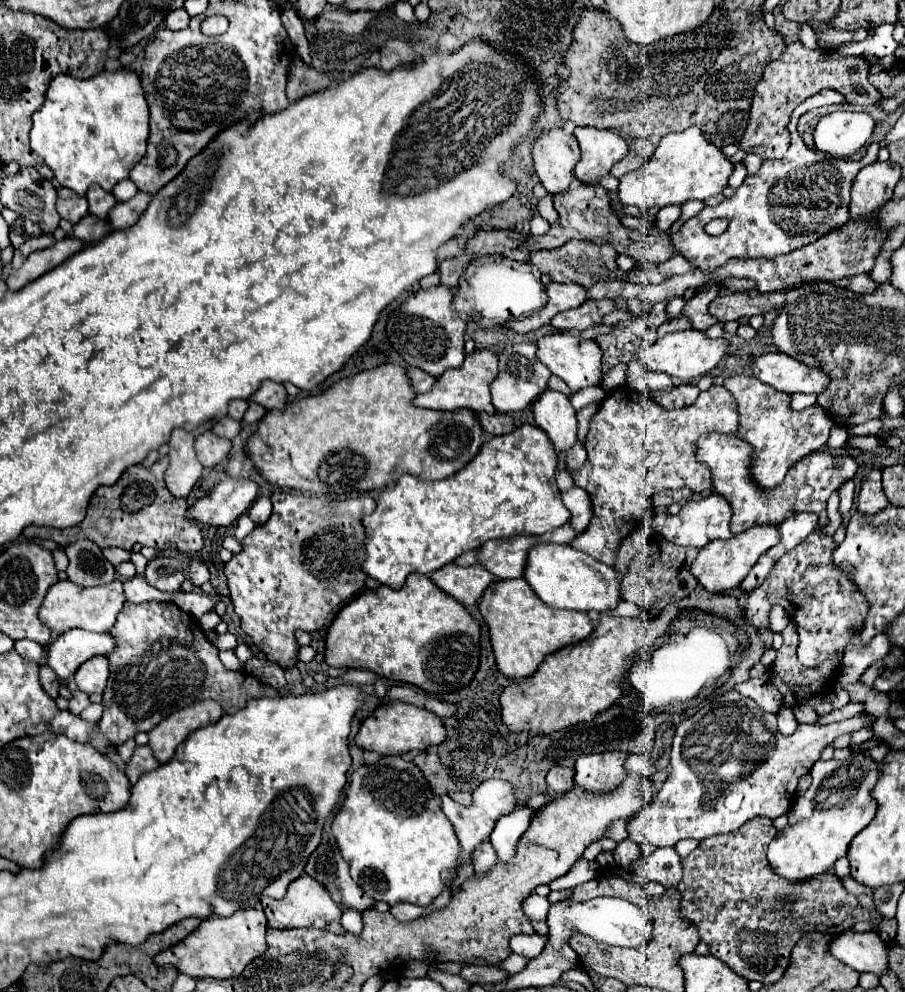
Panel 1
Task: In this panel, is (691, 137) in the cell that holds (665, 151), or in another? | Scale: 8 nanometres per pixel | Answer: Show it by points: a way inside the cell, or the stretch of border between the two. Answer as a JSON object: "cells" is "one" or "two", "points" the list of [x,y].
{"cells":"one","points":[[678,148]]}

